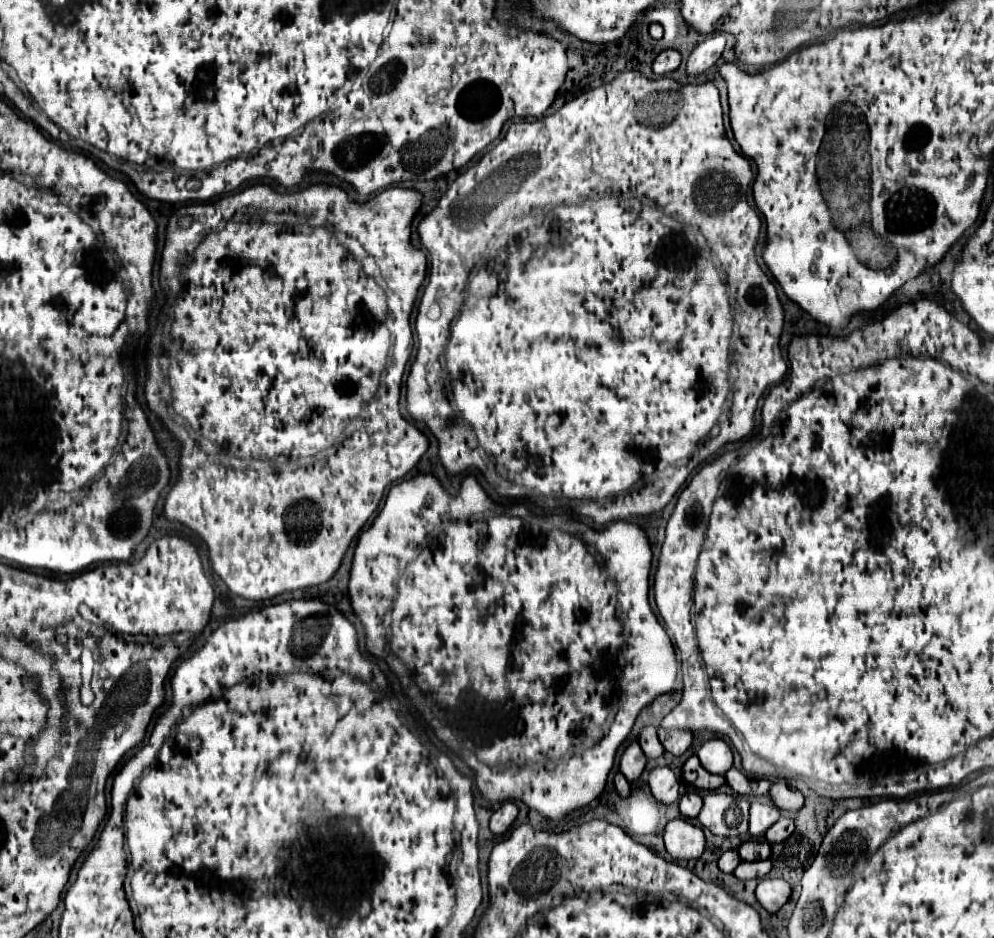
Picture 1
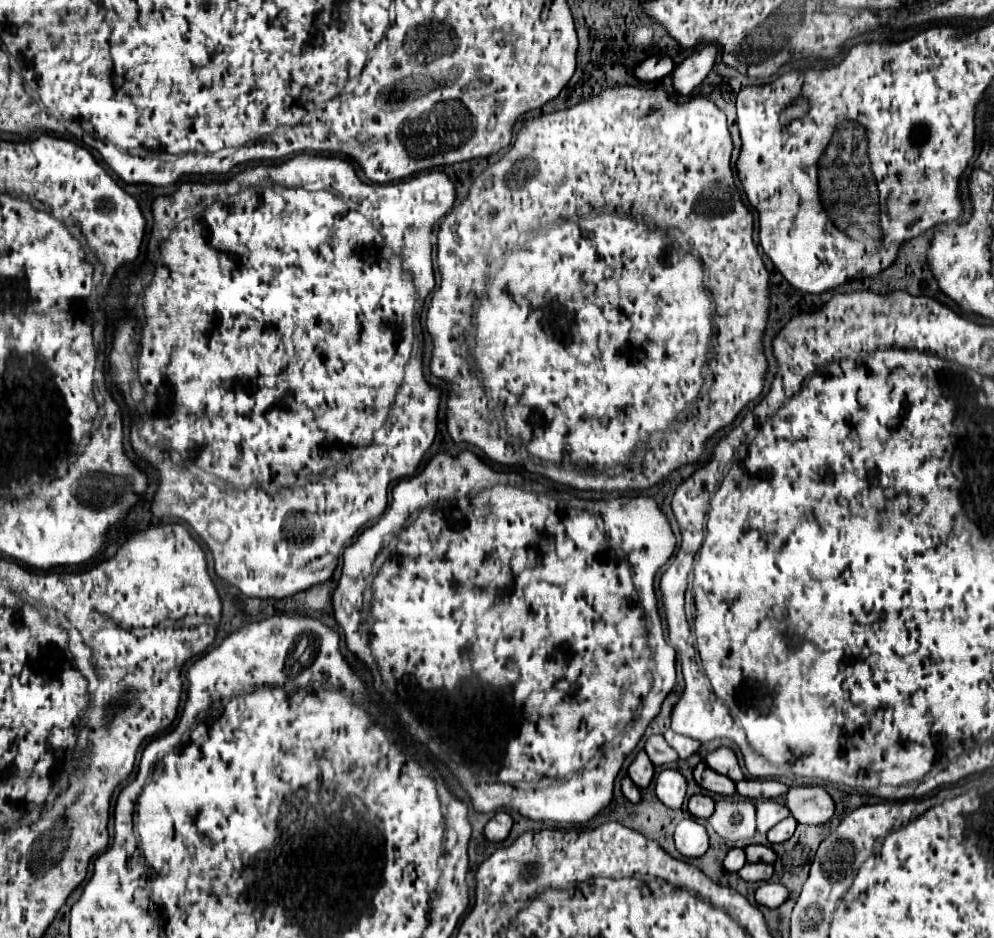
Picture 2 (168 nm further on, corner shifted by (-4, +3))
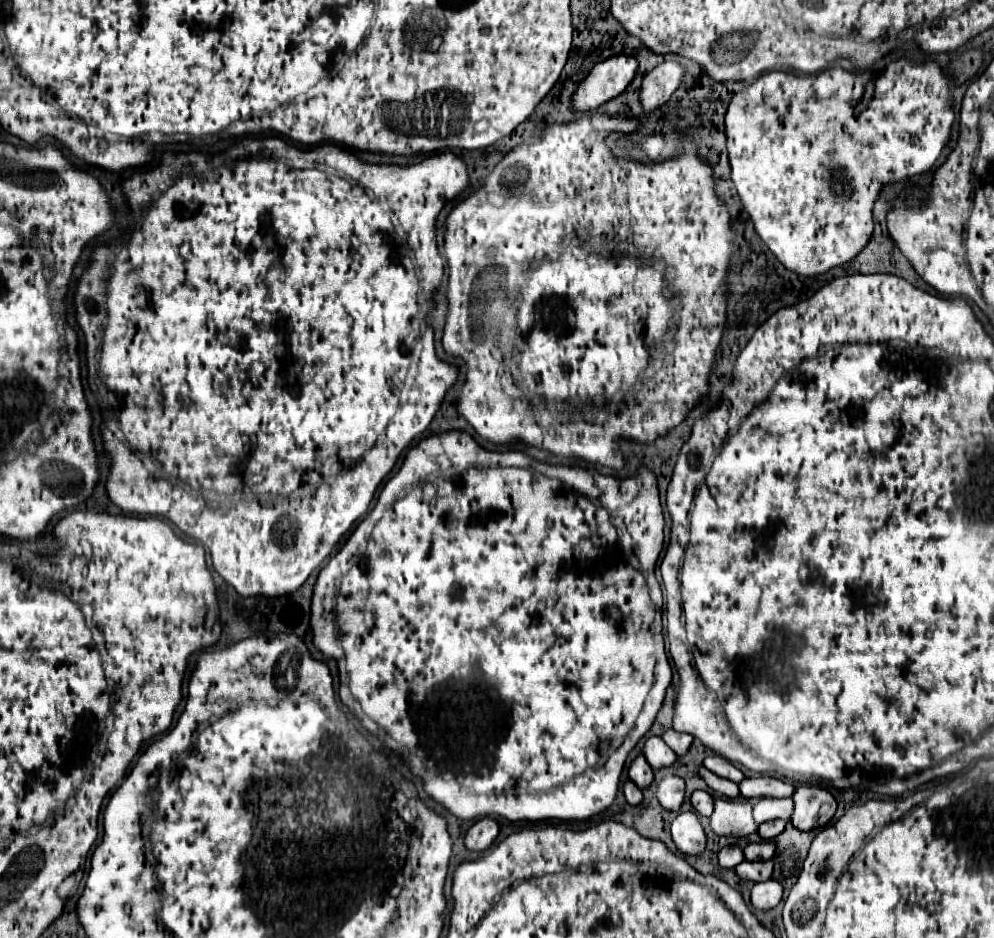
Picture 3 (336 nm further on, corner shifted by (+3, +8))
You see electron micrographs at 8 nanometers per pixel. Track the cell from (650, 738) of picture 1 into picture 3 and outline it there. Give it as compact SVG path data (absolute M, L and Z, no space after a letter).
M648 737L642 753L644 753L646 761L652 765L652 769L670 767L676 761L676 753L660 737Z

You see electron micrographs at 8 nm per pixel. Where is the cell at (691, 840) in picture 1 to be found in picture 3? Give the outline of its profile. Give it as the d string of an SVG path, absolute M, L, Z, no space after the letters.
M680 813L672 821L672 839L684 855L700 855L704 851L706 835L696 813Z

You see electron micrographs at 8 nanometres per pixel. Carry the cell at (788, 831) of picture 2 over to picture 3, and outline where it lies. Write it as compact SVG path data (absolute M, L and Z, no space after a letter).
M774 819L774 821L770 821L770 823L762 823L760 827L758 827L758 835L762 837L762 839L774 839L774 837L778 837L782 831L784 831L784 825L786 825L786 821L782 821L782 819Z

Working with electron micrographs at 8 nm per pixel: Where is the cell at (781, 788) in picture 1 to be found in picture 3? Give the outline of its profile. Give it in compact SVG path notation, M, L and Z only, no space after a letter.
M798 785L794 795L792 825L800 831L824 827L836 813L836 799L818 785Z

